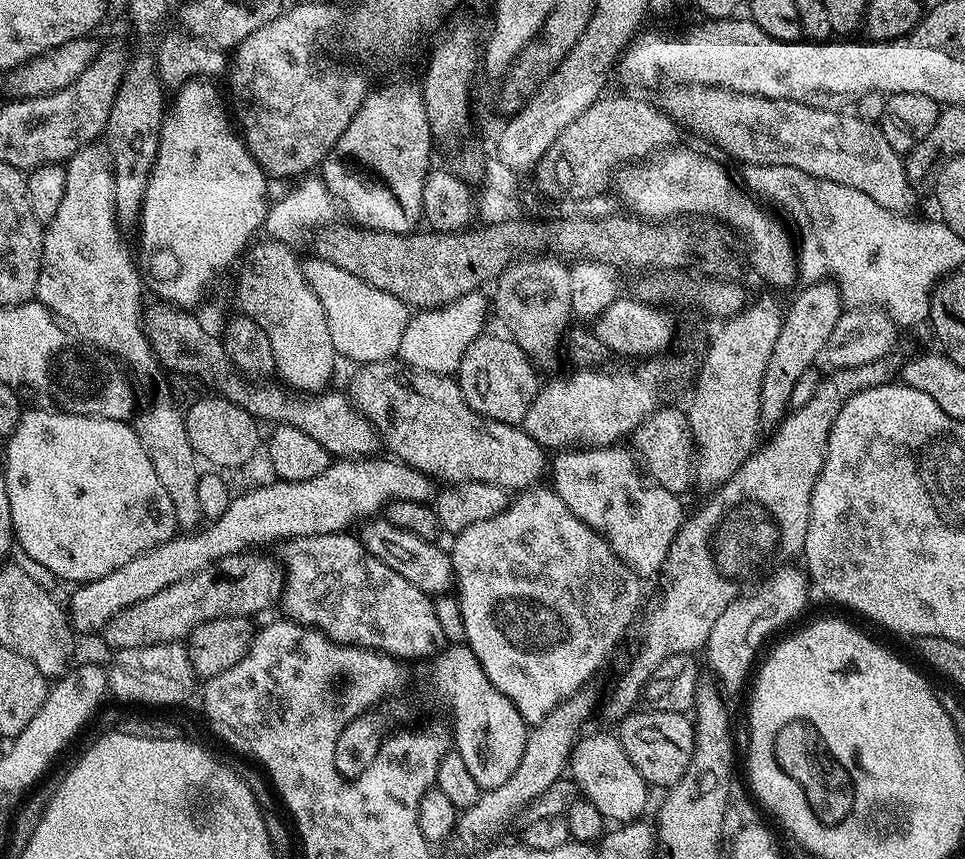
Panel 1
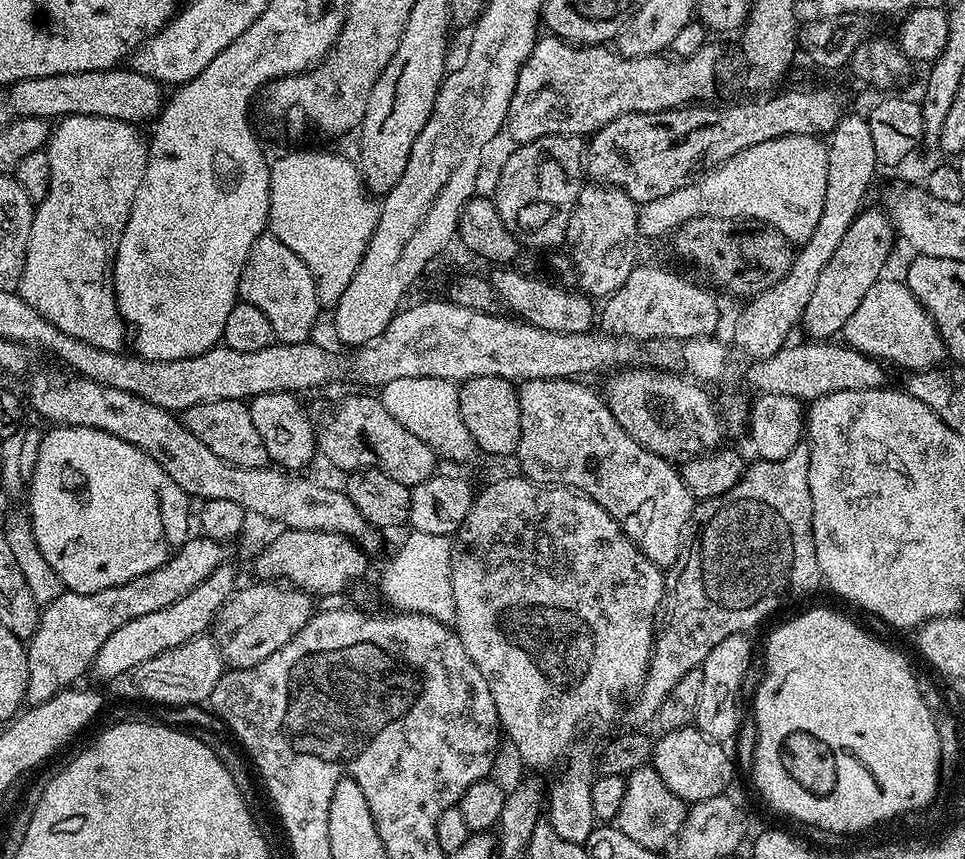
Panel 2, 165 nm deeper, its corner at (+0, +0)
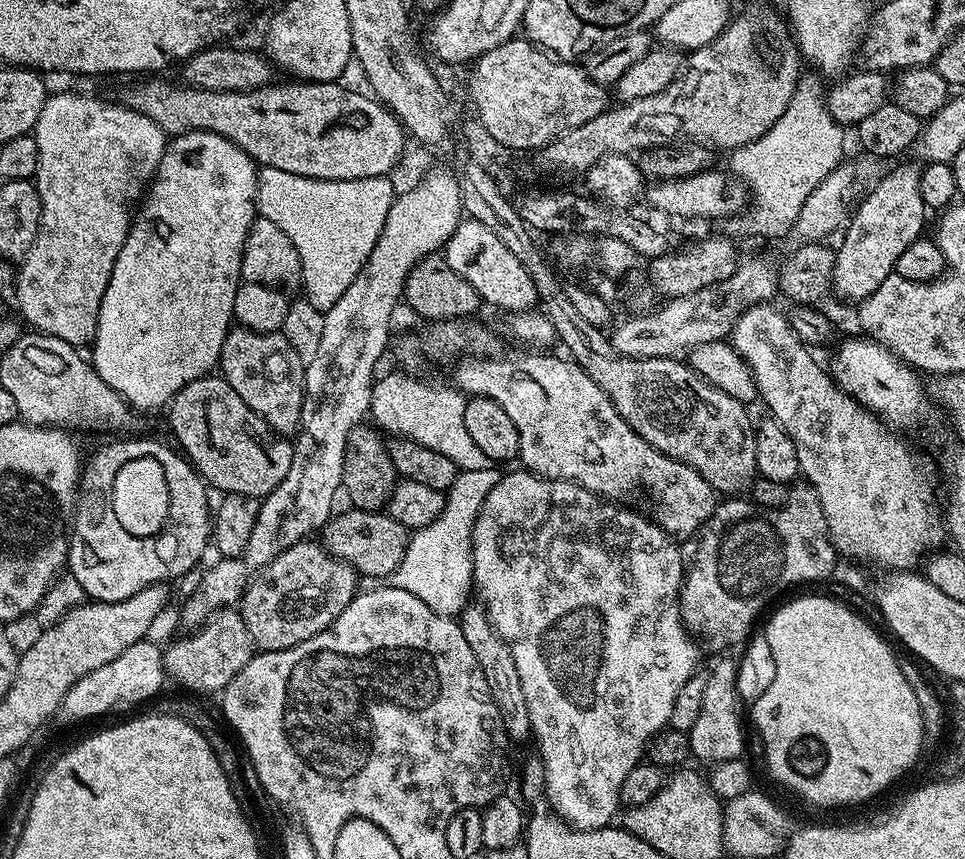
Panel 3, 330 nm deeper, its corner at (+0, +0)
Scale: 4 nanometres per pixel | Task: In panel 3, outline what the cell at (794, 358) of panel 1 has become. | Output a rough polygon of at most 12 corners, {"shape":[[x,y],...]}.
{"shape":[[904,164],[855,205],[832,292],[859,302],[921,239],[920,168]]}

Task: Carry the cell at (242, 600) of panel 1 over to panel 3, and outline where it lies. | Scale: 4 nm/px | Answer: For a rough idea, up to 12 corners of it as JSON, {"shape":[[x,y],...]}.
{"shape":[[349,507],[322,529],[361,577],[388,575],[410,535],[387,511]]}

